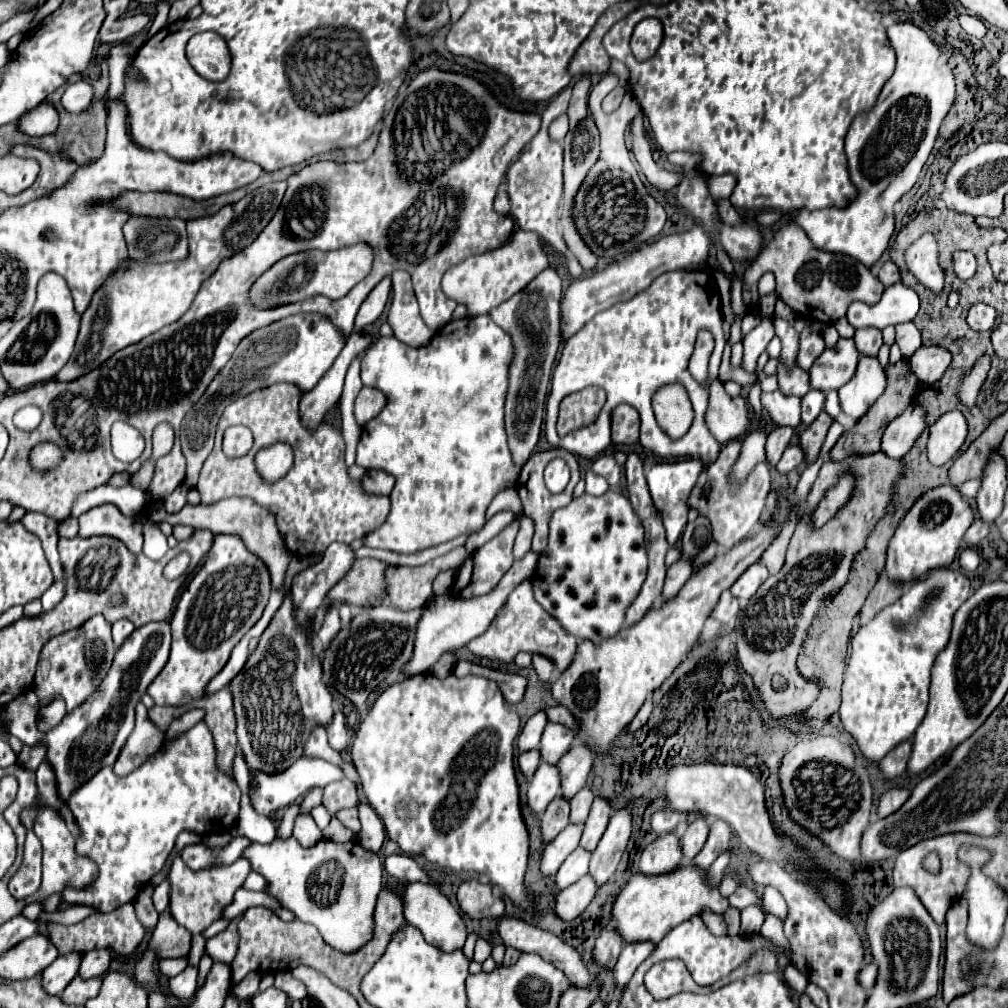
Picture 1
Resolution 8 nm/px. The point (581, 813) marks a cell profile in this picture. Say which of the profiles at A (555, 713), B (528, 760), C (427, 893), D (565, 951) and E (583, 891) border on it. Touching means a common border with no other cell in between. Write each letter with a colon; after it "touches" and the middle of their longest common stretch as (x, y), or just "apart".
A: apart
B: apart
C: apart
D: apart
E: apart

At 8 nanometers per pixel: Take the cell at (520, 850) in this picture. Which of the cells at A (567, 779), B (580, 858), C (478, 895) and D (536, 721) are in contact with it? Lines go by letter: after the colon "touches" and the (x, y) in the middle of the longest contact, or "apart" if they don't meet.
A: apart
B: apart
C: touches (495, 888)
D: touches (516, 738)

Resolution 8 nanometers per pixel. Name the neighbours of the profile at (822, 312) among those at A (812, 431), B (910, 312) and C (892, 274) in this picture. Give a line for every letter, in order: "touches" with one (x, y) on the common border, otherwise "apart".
A: apart
B: touches (864, 302)
C: touches (879, 279)

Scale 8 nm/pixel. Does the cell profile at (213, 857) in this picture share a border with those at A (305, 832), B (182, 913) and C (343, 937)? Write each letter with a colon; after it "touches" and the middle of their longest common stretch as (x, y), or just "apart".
A: apart
B: touches (207, 867)
C: touches (244, 849)

